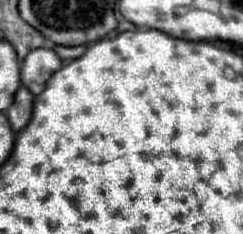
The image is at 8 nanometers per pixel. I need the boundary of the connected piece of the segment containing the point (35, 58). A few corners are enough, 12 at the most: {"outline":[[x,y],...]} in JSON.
{"outline":[[33,49],[21,67],[21,83],[39,95],[61,69],[51,49]]}

